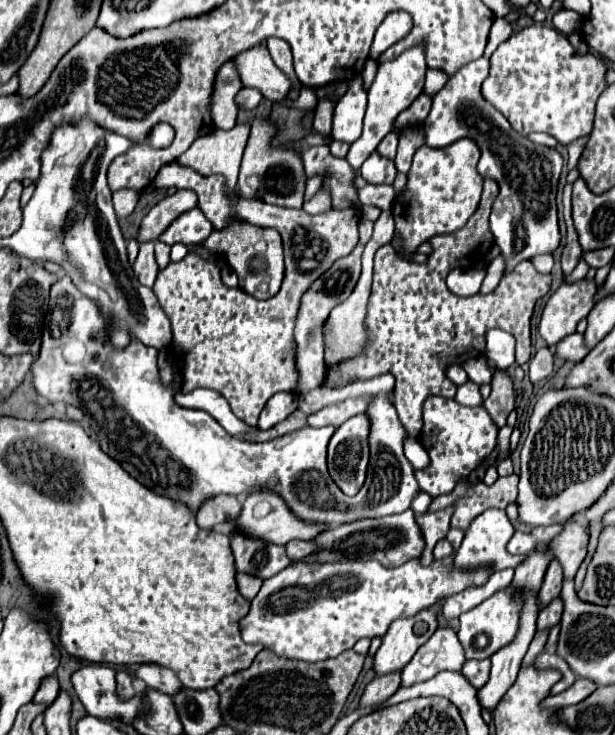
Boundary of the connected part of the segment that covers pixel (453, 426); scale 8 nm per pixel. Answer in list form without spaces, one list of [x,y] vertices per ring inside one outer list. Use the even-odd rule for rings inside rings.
[[[428,395],[424,401],[424,429],[420,433],[420,443],[430,455],[430,467],[416,471],[418,485],[432,497],[450,493],[458,477],[470,475],[480,461],[494,451],[498,427],[490,419],[488,411],[480,407],[462,407],[454,399],[444,399]]]

